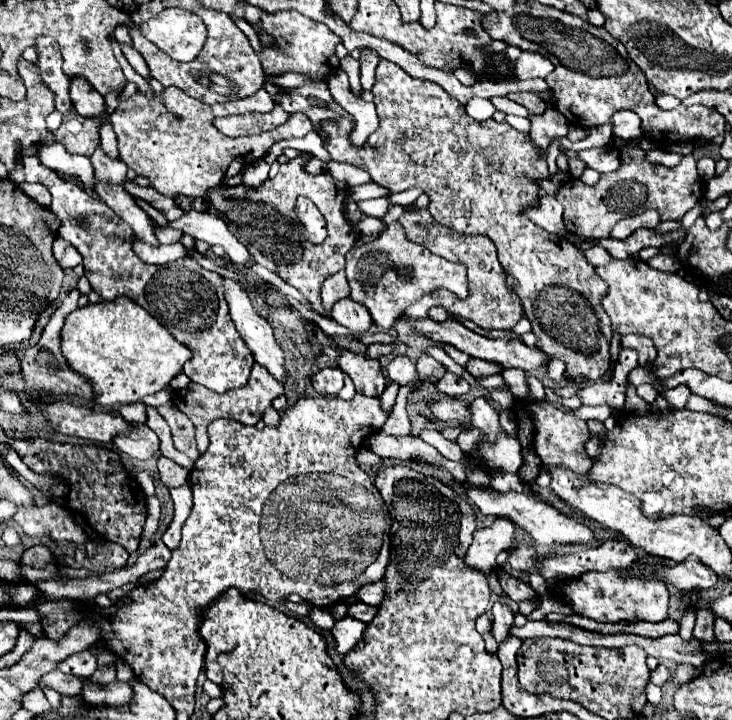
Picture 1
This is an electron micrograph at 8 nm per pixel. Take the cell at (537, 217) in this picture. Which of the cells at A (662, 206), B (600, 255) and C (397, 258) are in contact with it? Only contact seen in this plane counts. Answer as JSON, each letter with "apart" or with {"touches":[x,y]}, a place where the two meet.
{"A":{"touches":[562,213]},"B":"apart","C":"apart"}

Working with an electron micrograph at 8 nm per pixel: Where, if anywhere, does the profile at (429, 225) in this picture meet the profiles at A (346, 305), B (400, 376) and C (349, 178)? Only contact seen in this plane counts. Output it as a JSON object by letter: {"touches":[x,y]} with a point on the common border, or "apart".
{"A":"apart","B":"apart","C":"apart"}

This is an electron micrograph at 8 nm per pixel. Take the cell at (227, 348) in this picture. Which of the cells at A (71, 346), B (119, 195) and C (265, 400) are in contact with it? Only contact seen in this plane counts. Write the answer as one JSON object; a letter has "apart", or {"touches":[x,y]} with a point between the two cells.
{"A":{"touches":[157,321]},"B":{"touches":[120,218]},"C":{"touches":[224,391]}}

